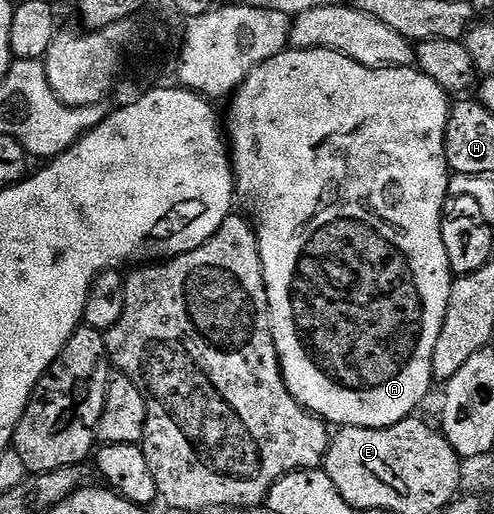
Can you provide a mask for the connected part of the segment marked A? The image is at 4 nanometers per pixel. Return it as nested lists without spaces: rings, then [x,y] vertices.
[[[286,49],[281,51],[271,61],[259,65],[254,71],[243,80],[240,87],[231,96],[233,104],[229,107],[229,123],[227,119],[227,139],[231,144],[231,162],[233,164],[233,178],[235,180],[235,195],[238,200],[245,202],[244,210],[248,218],[255,224],[257,240],[259,241],[259,253],[263,261],[263,277],[265,278],[265,288],[269,298],[269,316],[273,326],[273,336],[275,337],[275,349],[281,358],[281,372],[285,378],[287,389],[295,401],[312,415],[317,415],[330,425],[343,427],[370,427],[371,429],[383,429],[395,425],[399,421],[410,418],[413,411],[429,395],[429,386],[434,386],[435,380],[431,369],[431,353],[435,353],[435,341],[439,341],[439,333],[443,329],[443,317],[447,313],[447,301],[451,293],[451,285],[454,281],[454,274],[449,269],[447,261],[447,249],[443,249],[443,237],[441,236],[441,211],[445,207],[446,199],[450,198],[449,181],[451,172],[449,162],[445,156],[445,130],[449,120],[449,108],[451,106],[451,96],[431,77],[424,75],[416,66],[400,67],[399,69],[375,69],[367,65],[359,65],[351,57],[347,57],[338,51],[331,49]]]

